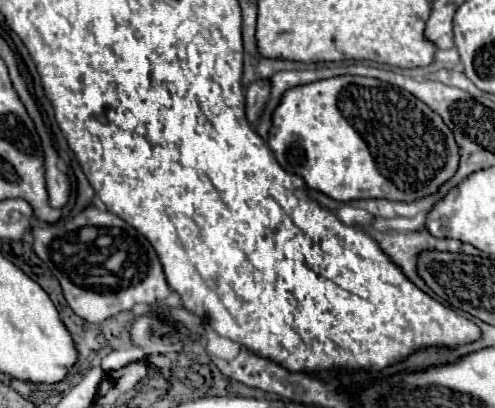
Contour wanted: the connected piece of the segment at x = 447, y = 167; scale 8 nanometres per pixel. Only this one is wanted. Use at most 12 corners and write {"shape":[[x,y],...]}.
{"shape":[[339,75],[287,89],[267,143],[335,201],[457,171],[441,117]]}

